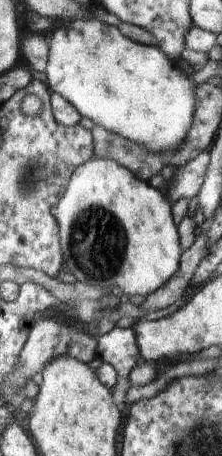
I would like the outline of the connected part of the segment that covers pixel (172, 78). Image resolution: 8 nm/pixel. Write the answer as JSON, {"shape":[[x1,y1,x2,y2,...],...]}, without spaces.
{"shape":[[96,18,60,22,47,40,49,59,43,75,46,83,76,107,82,117,88,117,95,125,145,145,151,152,176,150,184,145,196,113,194,83,188,81,186,73,159,47,136,43,116,26]]}

